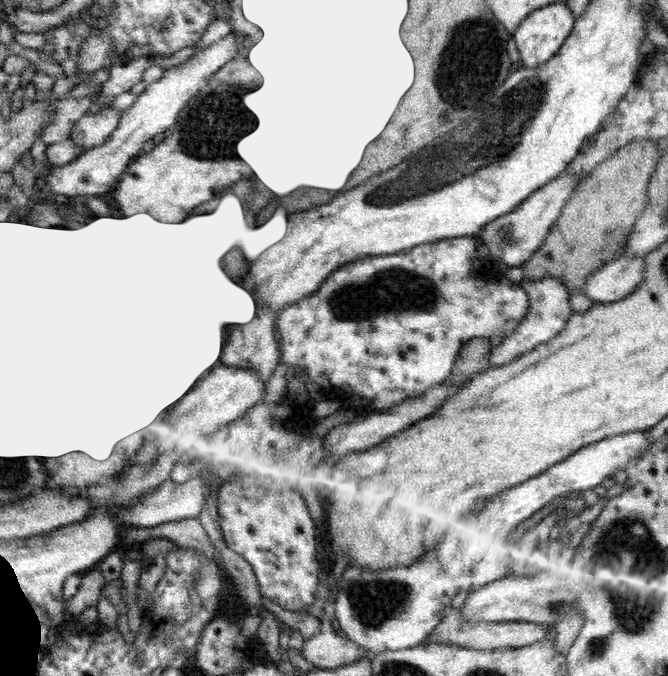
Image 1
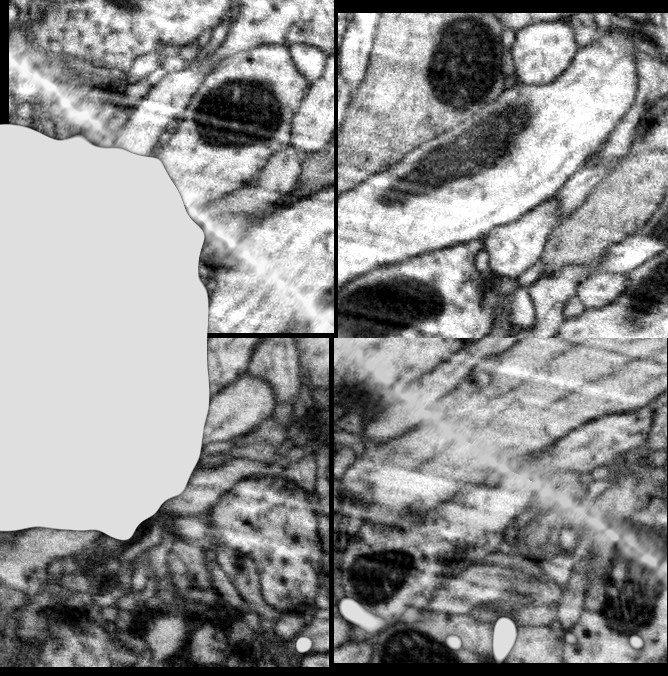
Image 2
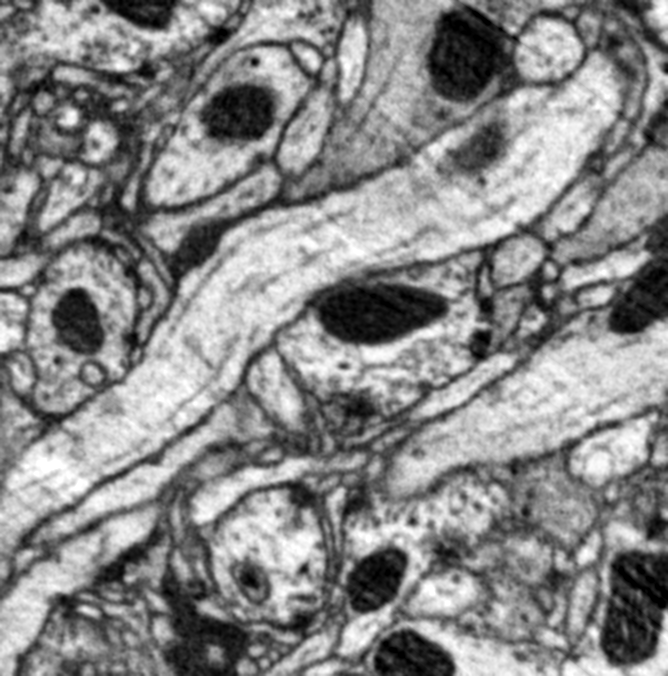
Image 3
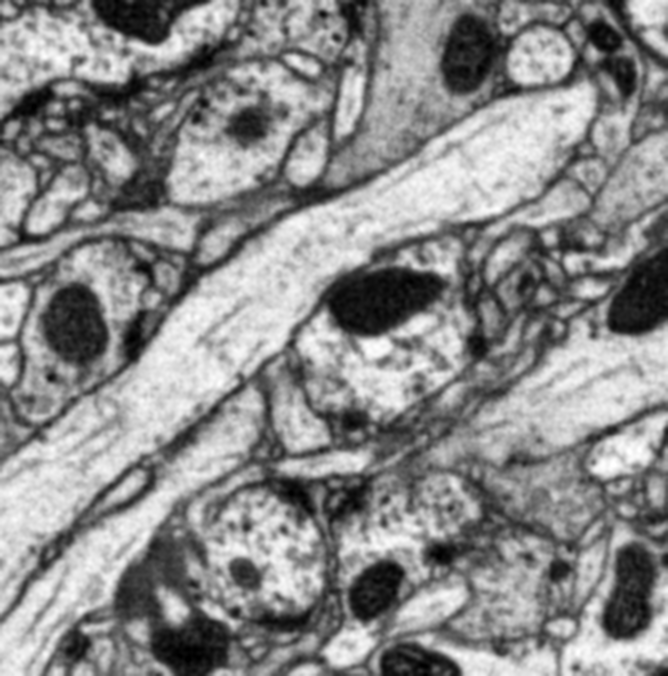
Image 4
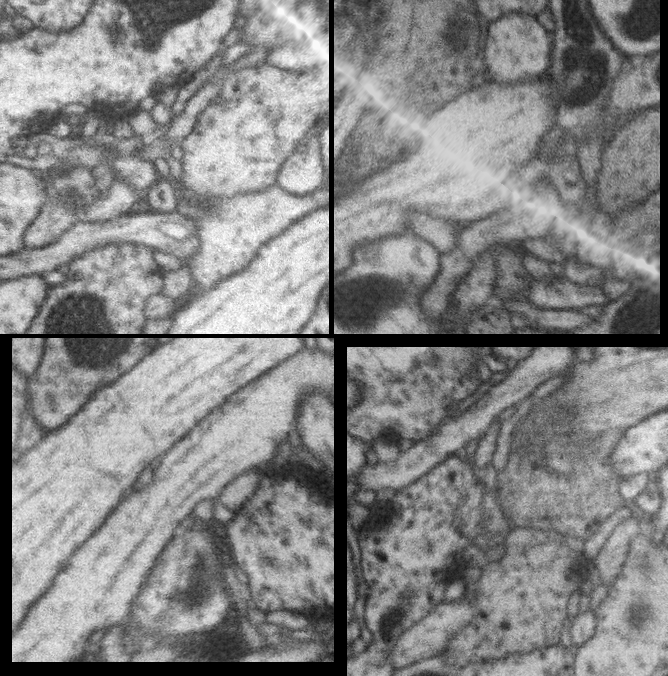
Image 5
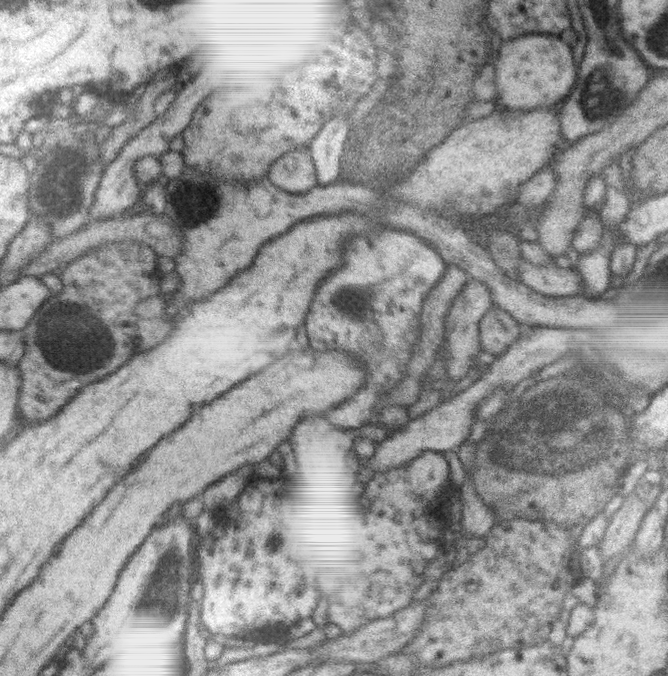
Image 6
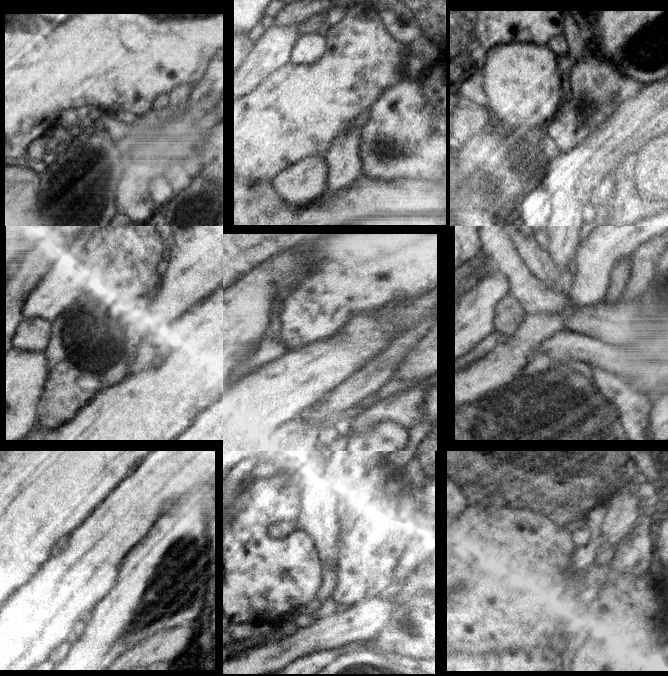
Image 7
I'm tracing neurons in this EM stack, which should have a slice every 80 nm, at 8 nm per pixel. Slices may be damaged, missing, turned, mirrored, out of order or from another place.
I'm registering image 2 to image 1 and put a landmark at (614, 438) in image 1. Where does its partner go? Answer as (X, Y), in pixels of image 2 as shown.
(602, 421)

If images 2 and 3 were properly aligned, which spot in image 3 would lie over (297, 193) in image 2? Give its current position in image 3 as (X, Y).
(274, 201)

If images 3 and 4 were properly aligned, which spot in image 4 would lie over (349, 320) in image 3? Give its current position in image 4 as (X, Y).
(357, 311)

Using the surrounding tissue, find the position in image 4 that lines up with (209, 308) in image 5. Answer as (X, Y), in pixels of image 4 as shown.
(201, 305)

